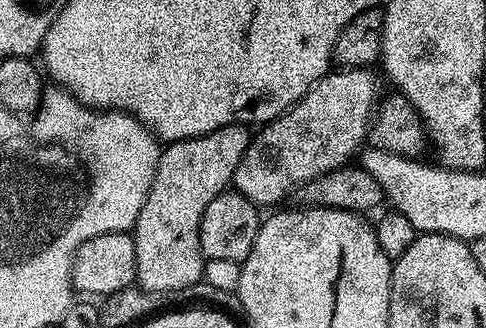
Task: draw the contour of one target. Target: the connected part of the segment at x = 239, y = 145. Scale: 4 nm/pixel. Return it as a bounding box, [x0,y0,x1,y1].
[131,123,251,291]

